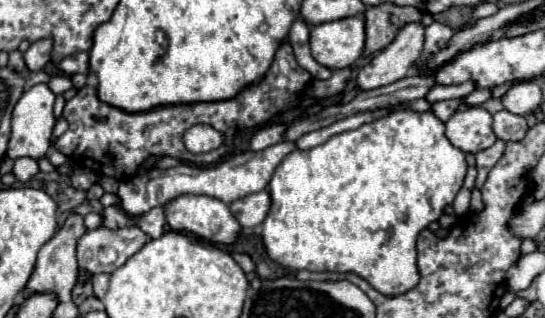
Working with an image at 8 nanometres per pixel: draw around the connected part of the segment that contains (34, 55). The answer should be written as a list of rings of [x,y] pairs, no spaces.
[[[39,39],[35,43],[31,43],[31,47],[27,49],[25,53],[25,63],[27,63],[27,69],[31,73],[35,71],[41,71],[47,63],[49,63],[49,55],[51,55],[51,39]]]

